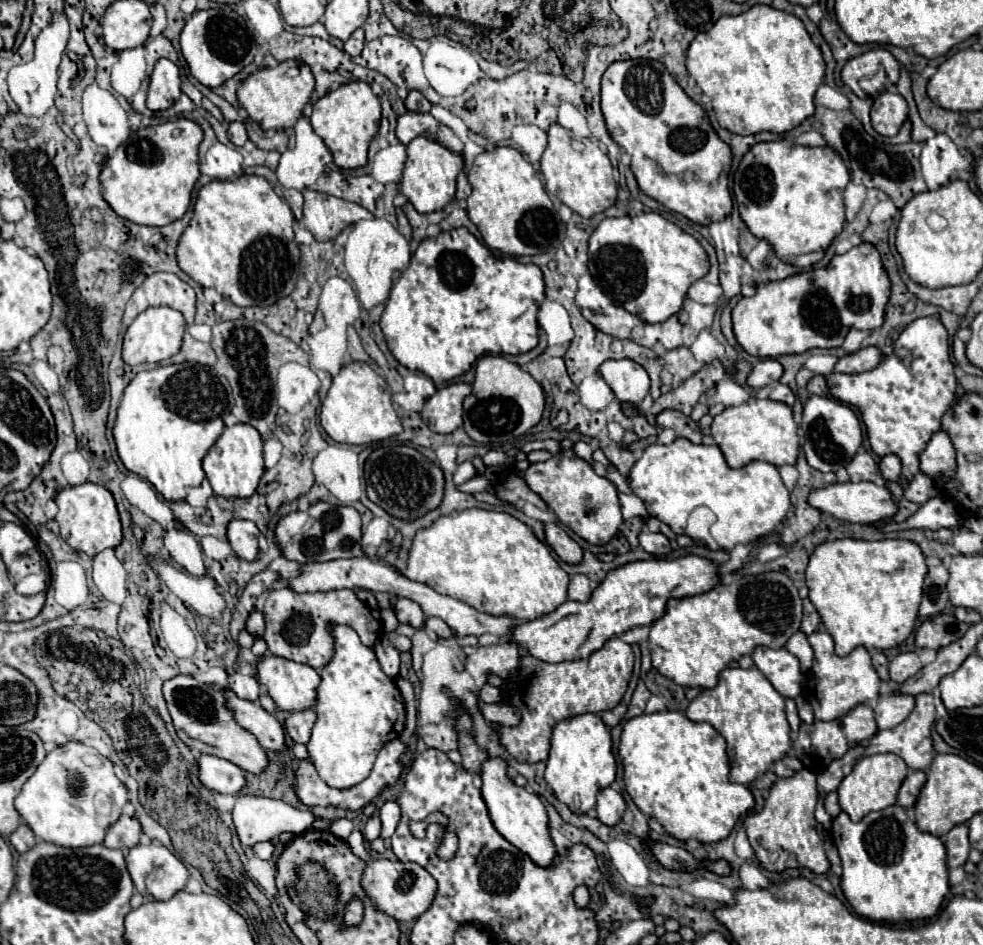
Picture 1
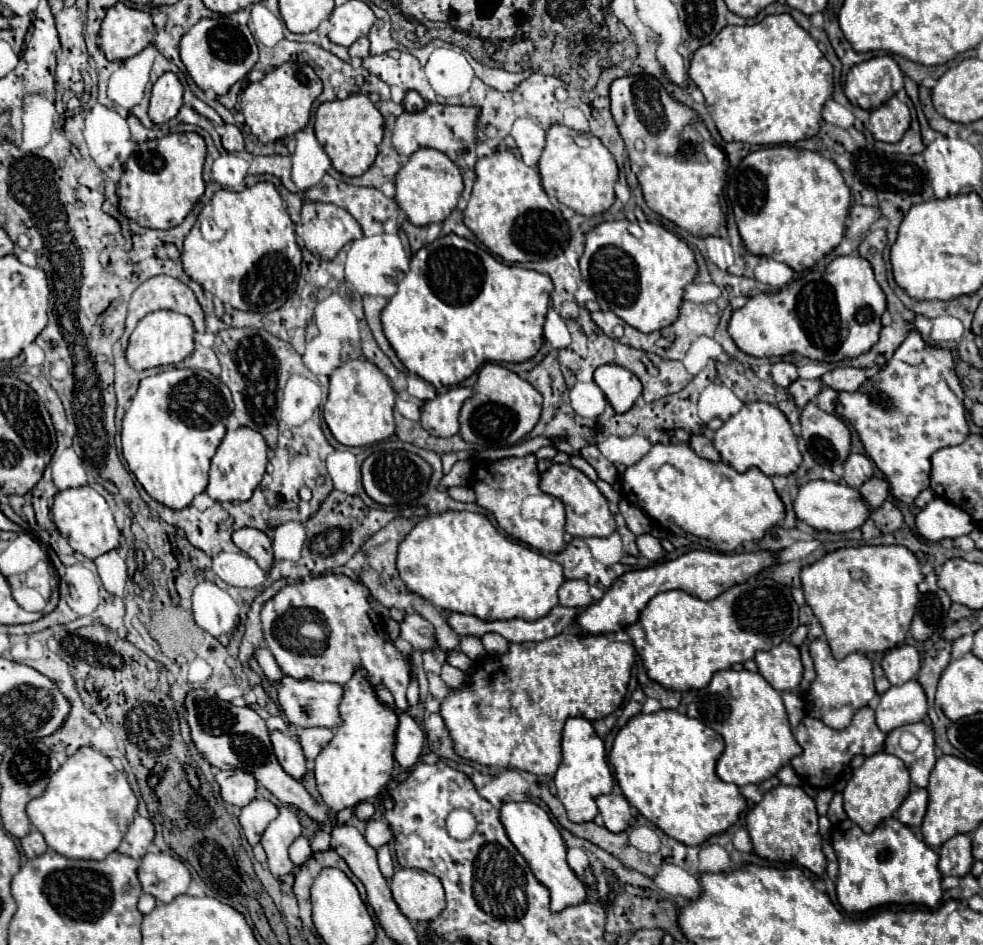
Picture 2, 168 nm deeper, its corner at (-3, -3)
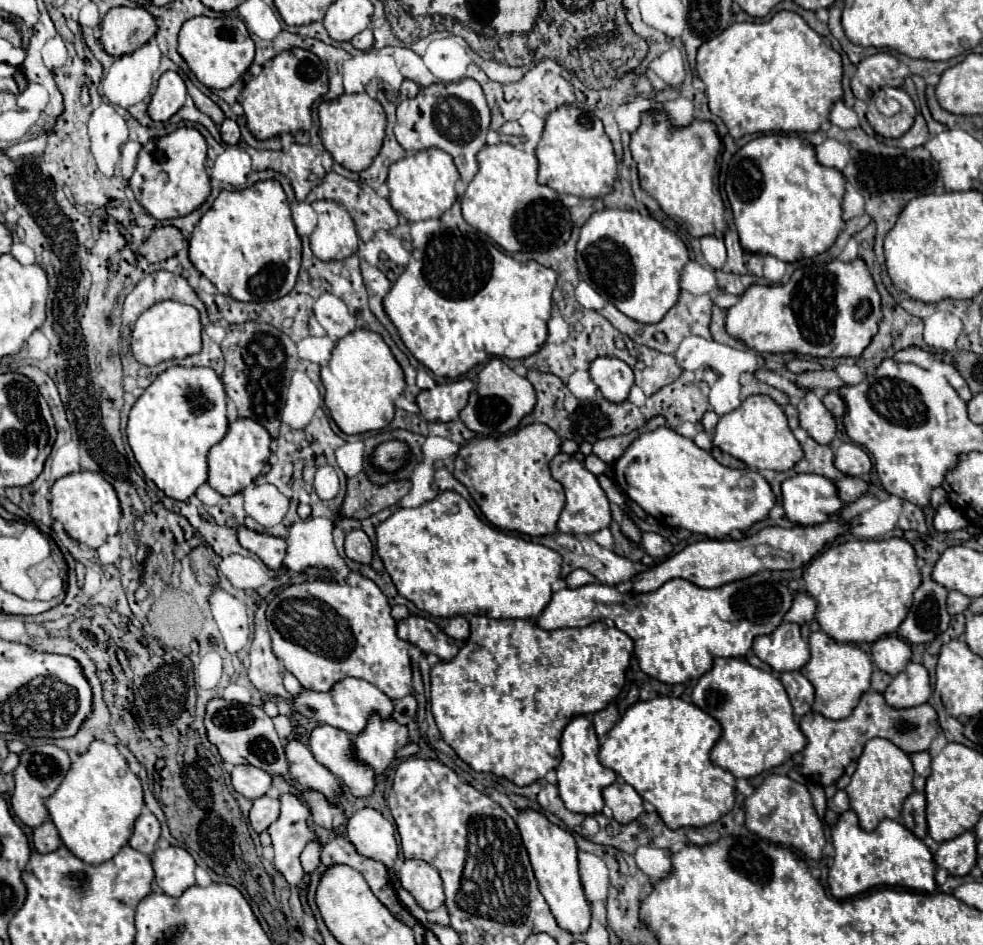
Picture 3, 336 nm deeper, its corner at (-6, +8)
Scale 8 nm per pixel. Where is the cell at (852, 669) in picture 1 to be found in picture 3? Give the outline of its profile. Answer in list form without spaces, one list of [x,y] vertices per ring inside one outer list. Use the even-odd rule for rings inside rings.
[[[821,630],[809,636],[809,648],[811,648],[811,660],[803,666],[801,674],[815,686],[813,710],[831,720],[847,718],[853,712],[855,704],[859,702],[859,696],[869,690],[869,680],[873,670],[871,658],[861,648],[835,642]]]

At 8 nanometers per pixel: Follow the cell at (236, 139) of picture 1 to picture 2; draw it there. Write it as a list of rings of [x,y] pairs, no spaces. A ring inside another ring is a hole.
[[[226,125],[226,135],[222,137],[222,145],[226,151],[244,151],[244,137],[236,125]]]

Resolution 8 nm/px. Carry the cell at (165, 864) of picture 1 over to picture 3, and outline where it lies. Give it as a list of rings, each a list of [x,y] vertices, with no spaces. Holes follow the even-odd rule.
[[[157,848],[153,854],[153,870],[155,882],[169,896],[181,896],[195,884],[195,860],[185,848]]]

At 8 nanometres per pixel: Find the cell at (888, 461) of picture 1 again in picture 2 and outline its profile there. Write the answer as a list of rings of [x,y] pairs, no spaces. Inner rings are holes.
[[[872,477],[868,483],[864,483],[864,487],[860,487],[858,489],[862,495],[864,495],[864,501],[872,507],[872,509],[878,509],[884,501],[886,501],[886,497],[888,497],[888,493],[890,493],[890,485],[888,485],[888,481],[884,479],[884,477]]]

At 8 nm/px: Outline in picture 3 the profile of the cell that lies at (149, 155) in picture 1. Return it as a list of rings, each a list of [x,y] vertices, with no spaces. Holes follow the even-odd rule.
[[[179,128],[169,136],[147,142],[139,152],[139,162],[129,178],[129,186],[141,206],[157,220],[181,218],[197,210],[209,196],[209,176],[205,172],[207,144],[195,128]]]

